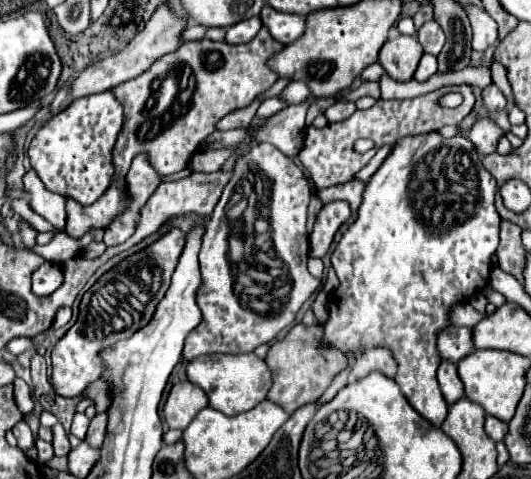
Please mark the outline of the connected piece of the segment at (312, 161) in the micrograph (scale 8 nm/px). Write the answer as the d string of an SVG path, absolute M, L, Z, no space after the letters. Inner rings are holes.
M451 85L451 87L441 87L437 91L413 97L413 99L379 99L373 107L369 109L357 109L349 119L339 121L339 123L329 123L323 129L315 129L315 127L307 127L305 131L305 143L303 149L299 153L299 159L303 163L303 167L309 171L313 183L317 185L317 189L323 187L331 187L337 183L347 183L351 181L367 163L369 159L377 153L379 147L383 145L393 145L399 137L411 135L411 133L429 133L433 129L441 129L445 125L457 125L461 123L473 109L475 97L469 85ZM447 93L461 93L463 95L463 103L455 109L443 107L439 103L439 99ZM357 139L373 139L375 141L375 149L367 151L367 153L357 153L353 143Z

